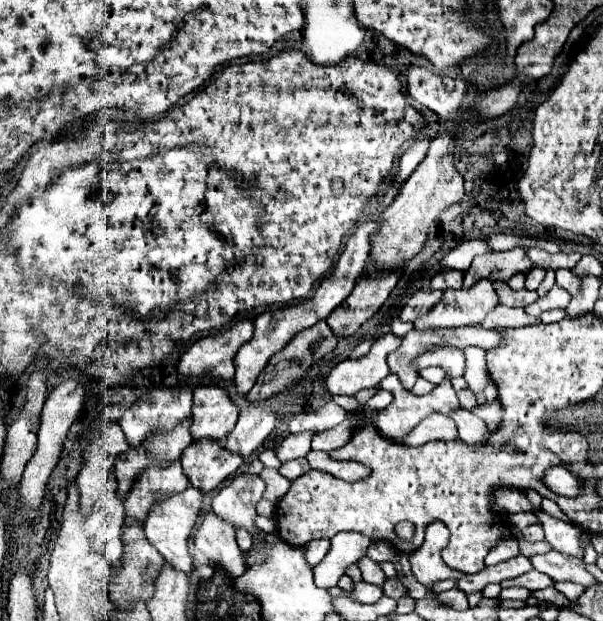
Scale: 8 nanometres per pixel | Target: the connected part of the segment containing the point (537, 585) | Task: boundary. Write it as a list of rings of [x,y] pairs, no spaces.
[[[529,571],[525,575],[519,575],[515,579],[507,579],[507,581],[501,581],[501,587],[525,587],[529,591],[537,591],[537,589],[545,589],[551,585],[551,577],[539,573],[539,571]]]

